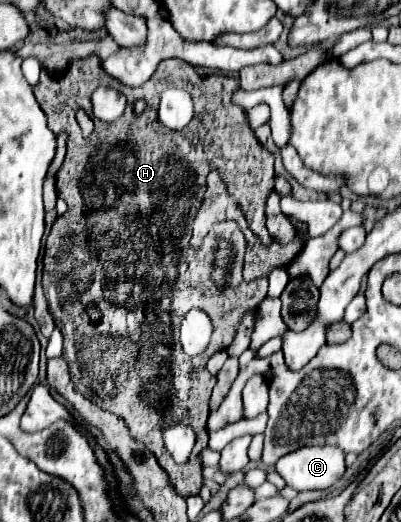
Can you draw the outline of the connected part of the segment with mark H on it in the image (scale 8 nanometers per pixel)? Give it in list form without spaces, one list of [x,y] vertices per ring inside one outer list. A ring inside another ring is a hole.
[[[92,55],[84,61],[74,61],[66,71],[58,73],[58,75],[48,75],[46,71],[42,71],[40,85],[34,87],[34,95],[40,103],[40,109],[48,117],[48,127],[56,135],[60,131],[66,131],[70,137],[64,165],[60,167],[60,171],[56,175],[58,195],[68,203],[68,211],[62,217],[58,217],[52,225],[52,231],[48,235],[46,249],[44,249],[44,275],[42,275],[42,285],[44,285],[48,305],[50,305],[50,313],[54,317],[56,327],[62,331],[62,337],[64,337],[64,359],[68,361],[76,391],[82,393],[84,397],[92,399],[104,411],[110,411],[126,421],[130,435],[136,441],[144,443],[156,455],[158,463],[168,473],[170,483],[174,485],[174,489],[180,497],[198,495],[200,487],[202,487],[202,467],[198,461],[198,453],[208,443],[208,431],[206,431],[206,419],[210,413],[208,399],[210,399],[212,385],[216,381],[206,371],[206,361],[214,353],[226,349],[232,343],[236,329],[240,325],[240,317],[244,317],[244,313],[258,307],[258,303],[266,297],[268,279],[264,275],[268,275],[272,267],[278,267],[278,265],[286,267],[288,261],[300,249],[300,239],[296,239],[288,245],[280,245],[278,241],[272,243],[272,239],[268,239],[264,209],[266,209],[268,195],[274,191],[274,157],[256,139],[254,131],[248,125],[246,113],[232,103],[232,91],[236,87],[238,87],[238,81],[234,77],[226,77],[226,75],[202,77],[186,61],[168,59],[158,65],[156,73],[152,75],[152,79],[148,83],[144,83],[138,89],[130,89],[130,87],[124,87],[122,83],[112,81],[102,71],[100,59],[96,55]],[[172,83],[184,83],[184,91],[190,93],[190,97],[194,101],[194,109],[198,109],[196,115],[192,117],[192,121],[180,131],[168,129],[158,119],[160,91]],[[96,87],[114,87],[128,97],[128,105],[126,105],[126,111],[122,117],[118,117],[112,123],[104,123],[92,115],[90,95],[94,93]],[[136,99],[144,99],[148,103],[146,111],[140,117],[132,115],[132,107],[130,107]],[[78,107],[82,107],[88,115],[92,115],[92,119],[96,123],[96,129],[88,139],[82,137],[80,127],[76,123]],[[212,169],[218,169],[220,173],[234,173],[236,183],[234,183],[234,187],[230,187],[230,193],[238,197],[240,209],[246,211],[246,220],[245,217],[216,217],[216,223],[226,220],[236,221],[239,218],[239,226],[243,228],[242,233],[246,235],[246,241],[244,241],[244,235],[224,233],[224,225],[218,225],[204,239],[204,245],[202,245],[204,249],[194,251],[188,243],[190,233],[192,233],[190,227],[192,227],[192,221],[200,207],[200,199],[206,189],[206,175]],[[216,233],[220,237],[222,235],[228,237],[228,241],[232,241],[232,245],[238,253],[234,257],[234,261],[228,265],[228,283],[230,285],[226,285],[224,289],[220,289],[220,285],[212,285],[212,279],[210,279],[210,275],[212,275],[212,241],[216,241]],[[244,249],[246,249],[244,279],[250,283],[246,283],[240,275]],[[144,285],[158,287],[160,295],[154,295],[154,297],[146,299],[146,303],[144,303]],[[90,305],[102,313],[102,319],[98,323],[92,323],[88,317]],[[202,305],[212,317],[214,333],[212,333],[212,339],[210,339],[206,351],[190,359],[184,355],[180,339],[178,339],[180,321],[182,321],[182,315],[190,307],[202,309]],[[218,337],[220,339],[224,337],[220,345],[214,343],[214,339],[218,341]],[[190,371],[196,371],[194,379],[190,379]],[[170,423],[186,423],[196,433],[194,453],[190,455],[188,463],[178,465],[172,459],[172,455],[164,449],[162,431],[164,431],[164,425],[170,425]]]

